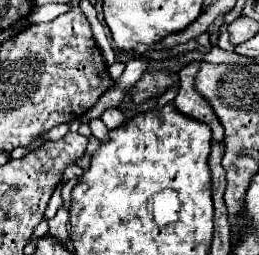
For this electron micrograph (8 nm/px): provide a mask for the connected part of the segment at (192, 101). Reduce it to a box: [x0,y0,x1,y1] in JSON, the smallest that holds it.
[173,60,223,142]

